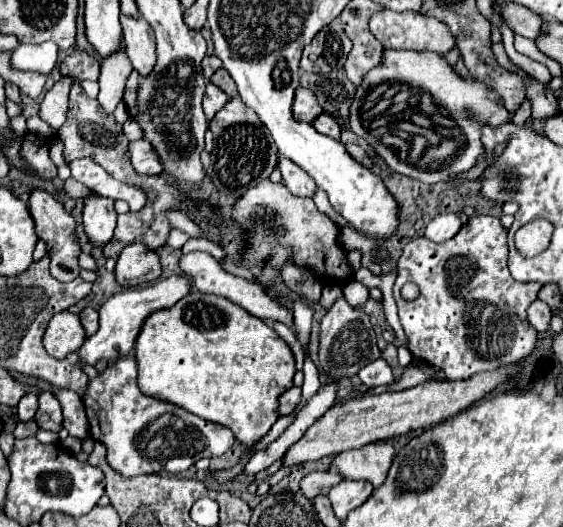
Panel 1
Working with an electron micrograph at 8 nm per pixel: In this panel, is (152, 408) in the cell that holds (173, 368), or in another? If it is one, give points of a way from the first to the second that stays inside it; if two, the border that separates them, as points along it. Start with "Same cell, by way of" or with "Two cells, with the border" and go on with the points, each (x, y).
Two cells, with the border (138, 376), (138, 387), (142, 390), (142, 393), (162, 398), (170, 403), (174, 403), (174, 405), (179, 405), (183, 409)

